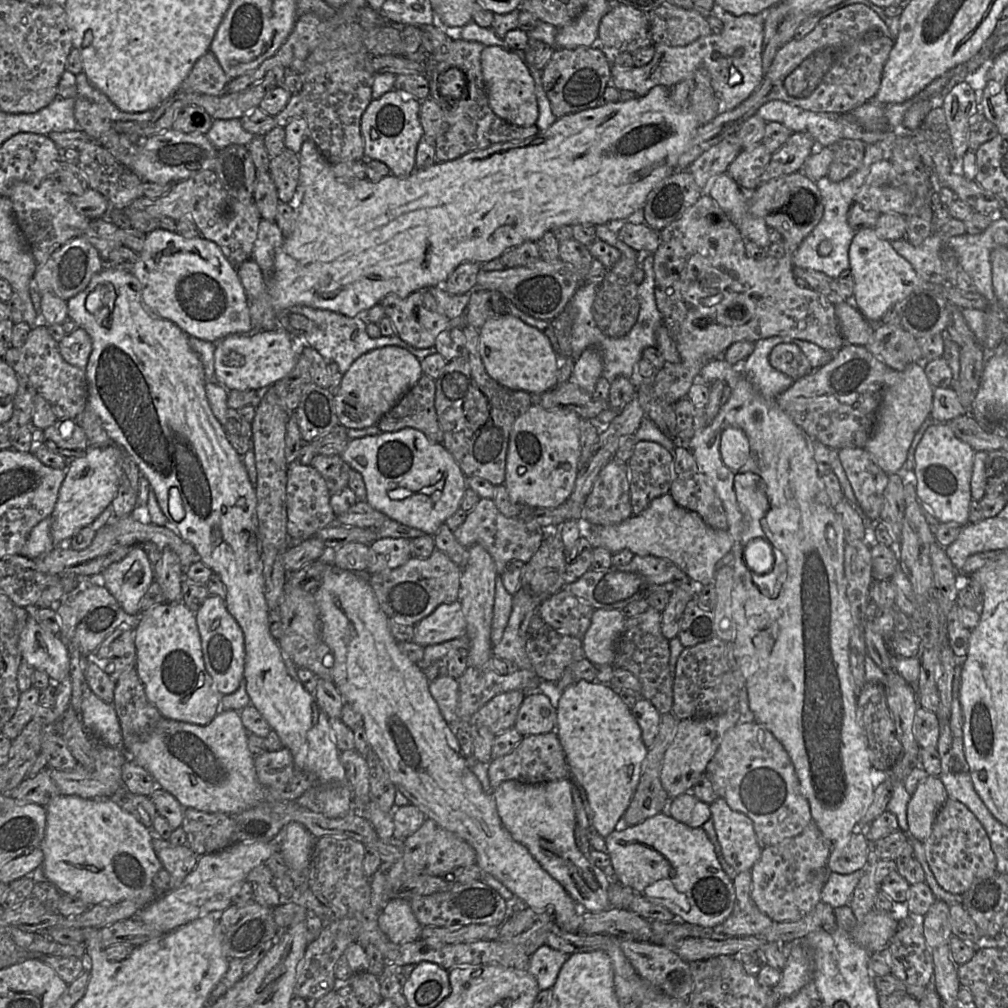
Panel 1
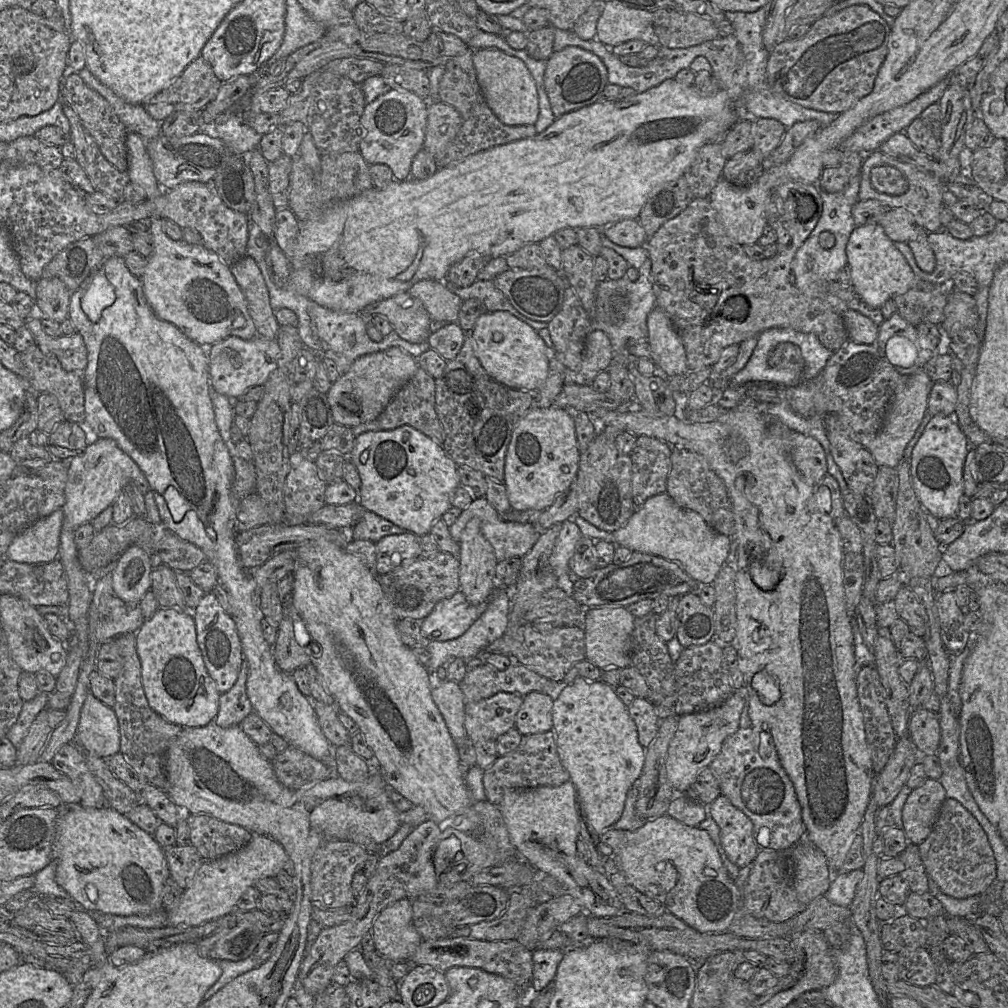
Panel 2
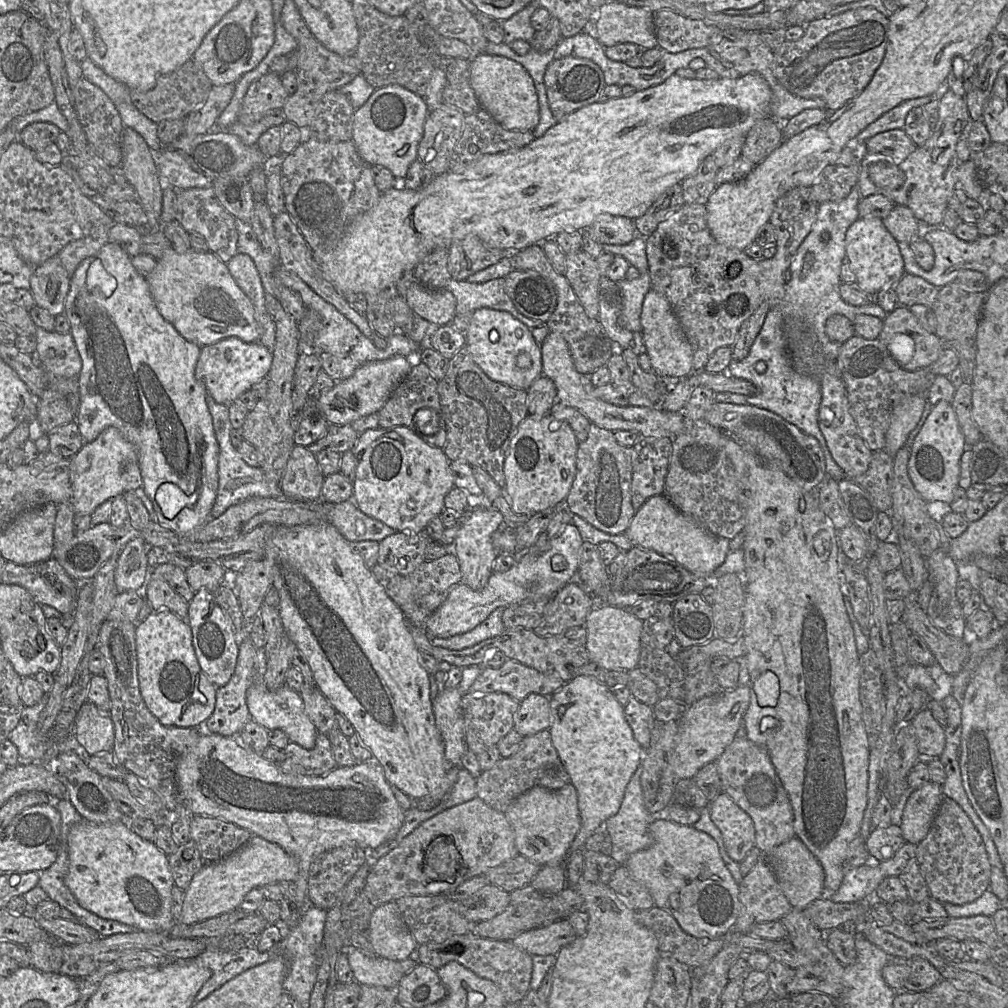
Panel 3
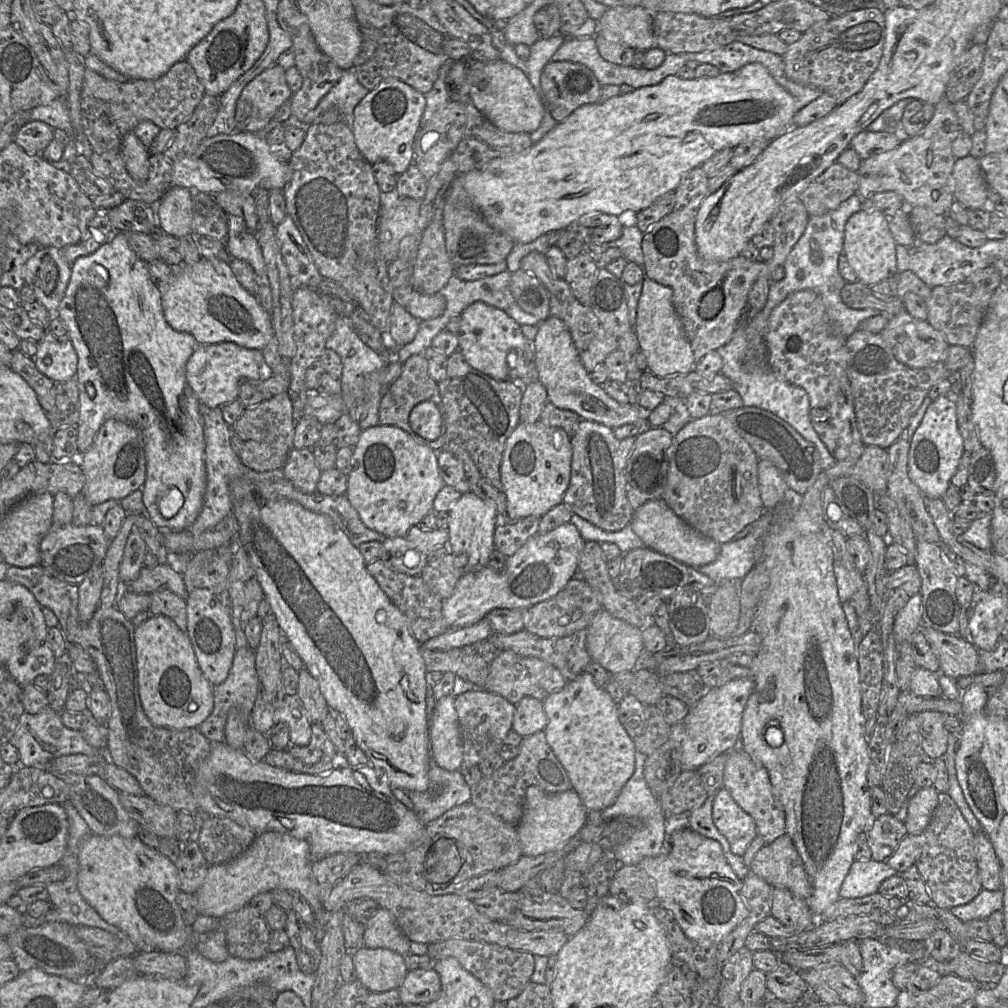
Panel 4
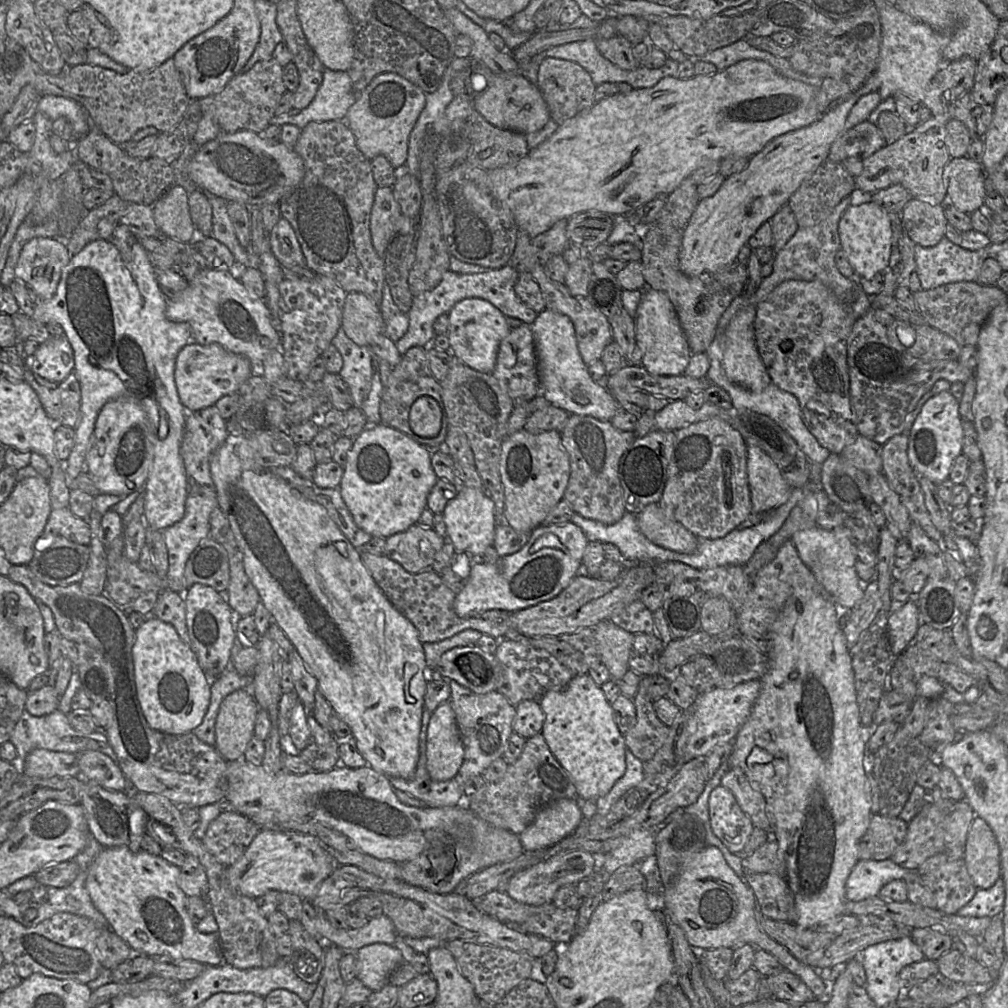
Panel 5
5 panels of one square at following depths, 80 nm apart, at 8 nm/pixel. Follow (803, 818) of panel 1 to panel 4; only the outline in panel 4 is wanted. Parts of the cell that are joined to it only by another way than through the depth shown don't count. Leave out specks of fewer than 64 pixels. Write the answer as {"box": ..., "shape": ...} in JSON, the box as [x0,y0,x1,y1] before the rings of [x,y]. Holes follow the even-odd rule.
{"box":[723,747,786,844],"shape":[[[739,747],[727,753],[723,787],[729,791],[735,802],[753,818],[757,835],[762,837],[765,844],[772,843],[778,837],[786,834],[785,813],[772,793],[768,771],[759,761],[755,761]]]}

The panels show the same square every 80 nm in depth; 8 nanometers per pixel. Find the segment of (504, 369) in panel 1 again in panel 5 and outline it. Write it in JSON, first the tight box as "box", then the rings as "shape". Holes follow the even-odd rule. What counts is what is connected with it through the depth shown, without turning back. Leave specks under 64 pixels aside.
{"box":[447,298,511,374],"shape":[[[480,298],[459,301],[447,315],[450,353],[473,370],[492,374],[496,366],[500,342],[511,331],[506,322],[506,316],[490,302]]]}

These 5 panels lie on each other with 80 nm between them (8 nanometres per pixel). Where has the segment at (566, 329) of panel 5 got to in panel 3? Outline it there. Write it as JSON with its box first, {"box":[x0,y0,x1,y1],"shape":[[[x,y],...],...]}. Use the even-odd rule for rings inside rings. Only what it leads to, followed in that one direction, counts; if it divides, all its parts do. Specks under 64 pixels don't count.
{"box":[540,331,693,440],"shape":[[[550,331],[540,347],[542,354],[542,376],[550,378],[555,383],[557,402],[578,409],[596,426],[612,432],[628,430],[638,435],[668,437],[673,440],[680,434],[685,433],[693,424],[683,411],[669,412],[661,407],[648,408],[629,405],[620,407],[594,397],[592,391],[595,387],[591,384],[589,376],[582,375],[576,371],[568,344],[559,333]]]}

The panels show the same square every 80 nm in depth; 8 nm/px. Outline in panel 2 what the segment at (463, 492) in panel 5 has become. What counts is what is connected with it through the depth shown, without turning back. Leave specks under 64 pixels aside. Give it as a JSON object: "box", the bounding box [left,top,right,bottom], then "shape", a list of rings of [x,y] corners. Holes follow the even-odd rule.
{"box":[459,517,497,605],"shape":[[[473,517],[459,541],[460,591],[466,600],[479,605],[488,602],[497,586],[497,559],[492,545],[483,536],[481,520]]]}

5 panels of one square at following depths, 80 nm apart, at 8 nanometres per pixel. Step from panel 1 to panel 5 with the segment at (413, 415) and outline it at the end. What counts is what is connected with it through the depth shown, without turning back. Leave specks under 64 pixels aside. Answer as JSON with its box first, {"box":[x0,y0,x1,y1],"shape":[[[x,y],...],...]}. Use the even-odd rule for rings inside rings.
{"box":[380,347,447,450],"shape":[[[412,347],[402,357],[400,362],[392,368],[387,386],[382,391],[380,401],[381,424],[393,427],[408,436],[416,443],[426,446],[429,450],[440,450],[447,434],[447,416],[441,398],[440,383],[433,377],[428,360],[426,358],[426,348]],[[422,396],[429,396],[436,400],[441,411],[442,426],[439,434],[434,438],[422,438],[413,433],[409,425],[409,413],[412,404]]]}

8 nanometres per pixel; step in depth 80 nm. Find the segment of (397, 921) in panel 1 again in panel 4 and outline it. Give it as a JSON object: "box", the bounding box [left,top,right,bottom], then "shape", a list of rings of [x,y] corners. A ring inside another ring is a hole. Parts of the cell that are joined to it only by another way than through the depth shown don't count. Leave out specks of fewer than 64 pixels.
{"box":[364,907,411,957],"shape":[[[379,907],[364,926],[364,946],[386,948],[403,957],[411,953],[411,941],[401,932],[391,912]]]}

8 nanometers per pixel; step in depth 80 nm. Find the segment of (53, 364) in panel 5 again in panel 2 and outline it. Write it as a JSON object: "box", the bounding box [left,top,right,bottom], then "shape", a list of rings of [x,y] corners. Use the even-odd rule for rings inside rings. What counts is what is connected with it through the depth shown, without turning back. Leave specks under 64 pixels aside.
{"box":[25,310,87,373],"shape":[[[35,310],[25,320],[35,344],[44,354],[54,354],[65,371],[82,373],[87,366],[87,348],[81,334],[75,332],[71,335],[51,337],[43,331],[40,318]]]}

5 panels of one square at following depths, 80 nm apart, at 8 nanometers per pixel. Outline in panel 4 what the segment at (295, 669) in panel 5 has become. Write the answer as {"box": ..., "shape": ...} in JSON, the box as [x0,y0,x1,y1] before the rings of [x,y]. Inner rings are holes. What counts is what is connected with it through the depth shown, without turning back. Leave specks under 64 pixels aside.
{"box":[296,668,330,724],"shape":[[[306,668],[298,671],[298,677],[296,695],[300,698],[310,722],[321,724],[330,708],[320,692],[318,682]]]}

